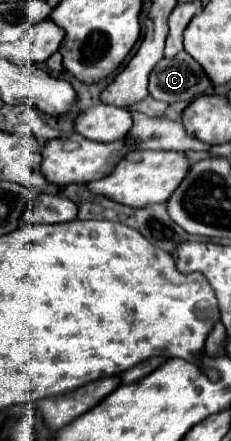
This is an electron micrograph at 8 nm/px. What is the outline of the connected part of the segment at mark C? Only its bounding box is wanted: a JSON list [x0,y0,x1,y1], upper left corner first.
[148,51,212,103]

